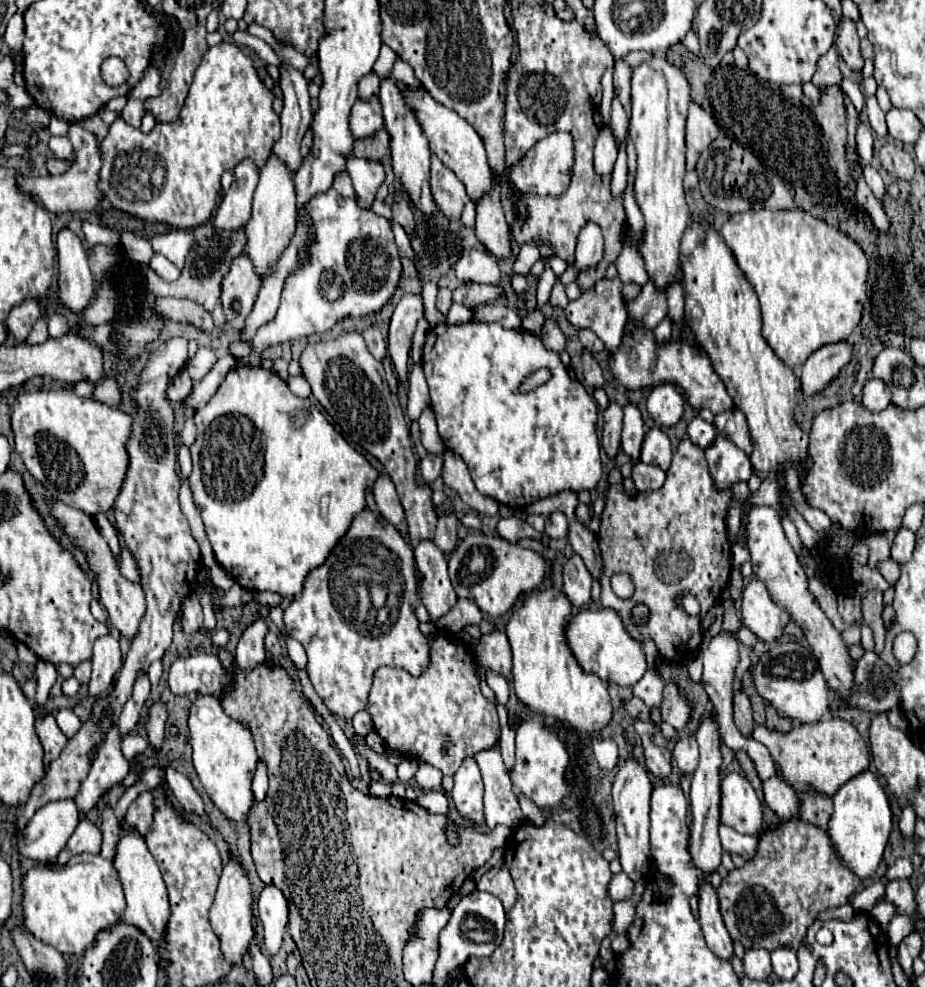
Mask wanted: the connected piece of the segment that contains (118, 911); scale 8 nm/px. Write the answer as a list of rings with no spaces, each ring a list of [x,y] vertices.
[[[78,854],[68,864],[46,864],[30,868],[22,880],[24,926],[42,942],[68,956],[82,956],[102,930],[122,920],[126,900],[114,870],[114,862],[94,854]]]

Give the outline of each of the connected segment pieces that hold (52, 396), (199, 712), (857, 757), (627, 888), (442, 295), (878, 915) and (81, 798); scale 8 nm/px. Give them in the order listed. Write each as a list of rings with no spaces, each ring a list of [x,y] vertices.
[[[72,386],[20,392],[12,404],[12,432],[26,470],[48,494],[86,514],[106,514],[114,506],[126,474],[126,438],[130,416],[92,398],[80,398]]]
[[[198,694],[196,702],[190,708],[188,724],[190,744],[194,750],[194,768],[206,794],[210,796],[214,806],[220,808],[230,820],[246,820],[248,810],[254,804],[250,782],[258,762],[250,728],[244,722],[230,718],[222,710],[220,702],[210,694]]]
[[[826,716],[816,724],[796,722],[790,732],[756,726],[752,738],[762,742],[770,750],[770,756],[778,770],[778,778],[788,782],[794,790],[806,790],[808,786],[812,786],[826,796],[834,796],[842,784],[868,770],[870,764],[868,748],[858,730],[838,716]]]
[[[620,872],[620,874],[616,874],[612,878],[612,882],[610,882],[610,898],[614,898],[614,902],[630,898],[632,892],[634,892],[634,884],[630,882],[630,878],[626,878],[624,872]]]
[[[440,288],[440,292],[438,292],[438,300],[436,300],[436,308],[438,308],[438,312],[448,314],[450,306],[452,306],[452,294],[450,294],[450,290],[448,290],[448,288]]]
[[[878,900],[878,904],[874,906],[874,910],[872,910],[870,914],[872,914],[872,918],[874,918],[882,928],[886,928],[886,926],[890,924],[894,912],[896,912],[896,910],[894,910],[892,904],[888,904],[888,902],[884,902],[884,900]]]
[[[112,722],[110,728],[106,728],[104,740],[96,746],[90,760],[90,772],[74,798],[80,814],[94,810],[104,800],[104,796],[130,772],[130,762],[124,758],[120,742],[122,738],[118,722]]]

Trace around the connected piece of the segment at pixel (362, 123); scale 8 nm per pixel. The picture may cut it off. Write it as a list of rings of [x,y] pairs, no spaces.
[[[372,96],[368,100],[360,100],[352,106],[350,112],[350,130],[354,130],[356,138],[372,136],[372,120],[382,118],[382,106],[378,96]]]

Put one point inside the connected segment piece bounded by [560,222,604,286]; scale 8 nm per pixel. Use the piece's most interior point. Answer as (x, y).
(590, 250)

